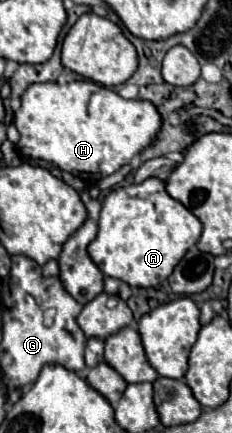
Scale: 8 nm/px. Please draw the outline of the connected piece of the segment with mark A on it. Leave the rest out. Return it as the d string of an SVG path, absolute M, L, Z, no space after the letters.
M147 179L139 185L127 185L111 191L105 201L103 209L99 215L99 233L97 237L89 243L87 253L93 259L93 263L109 277L125 281L129 287L155 287L161 281L165 281L179 259L197 243L201 235L201 223L199 219L185 209L179 201L169 197L165 191L165 183L159 179Z

